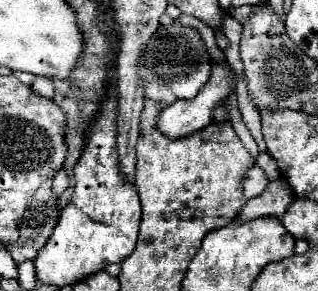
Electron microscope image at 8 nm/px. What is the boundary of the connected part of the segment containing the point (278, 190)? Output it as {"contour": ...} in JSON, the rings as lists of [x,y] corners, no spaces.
{"contour":[[[278,177],[268,183],[268,187],[264,189],[264,193],[260,197],[254,197],[244,205],[244,209],[240,213],[240,221],[246,223],[252,219],[260,219],[260,217],[282,219],[288,205],[292,203],[292,199],[294,199],[294,195],[292,195],[288,181],[284,181],[284,177]]]}

